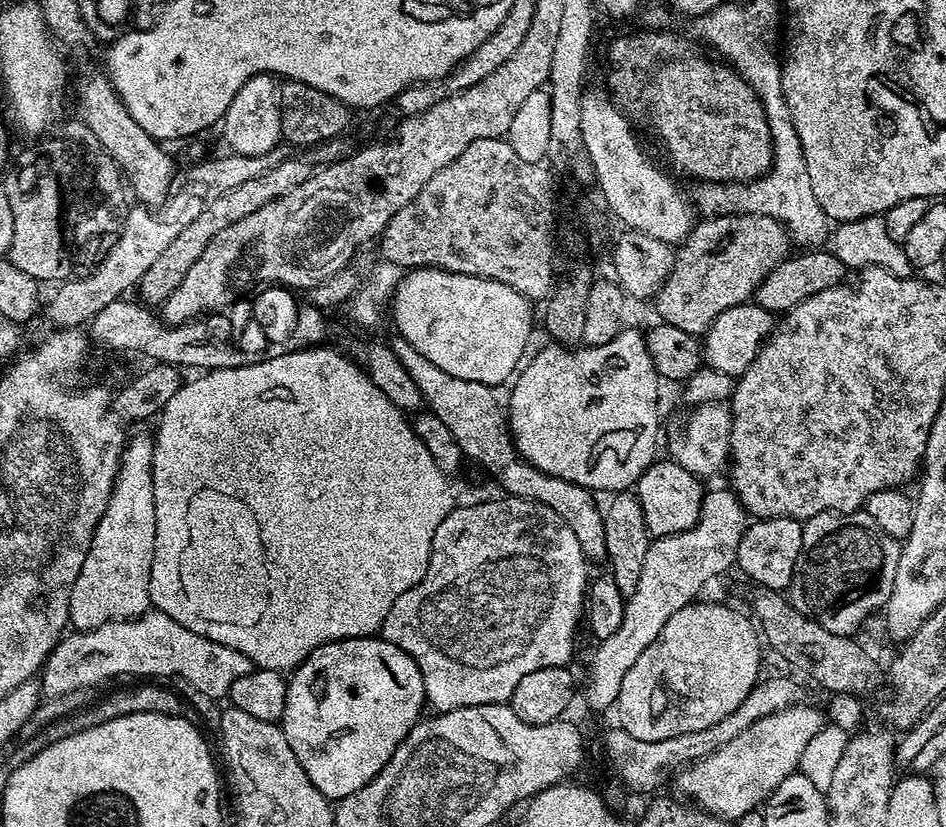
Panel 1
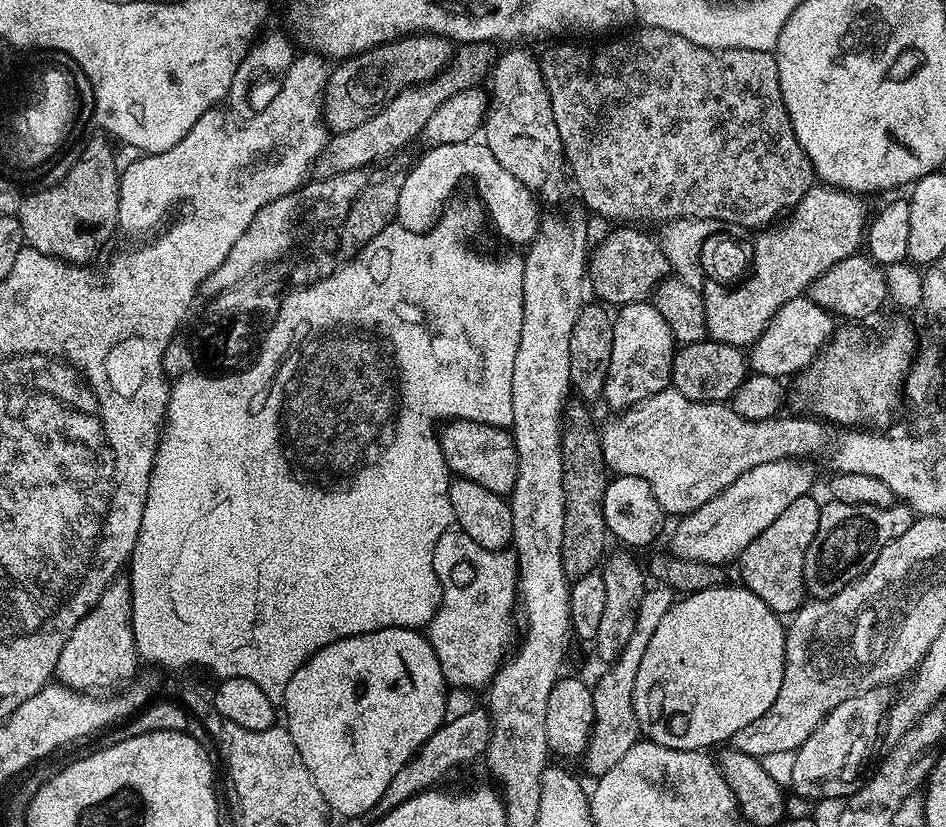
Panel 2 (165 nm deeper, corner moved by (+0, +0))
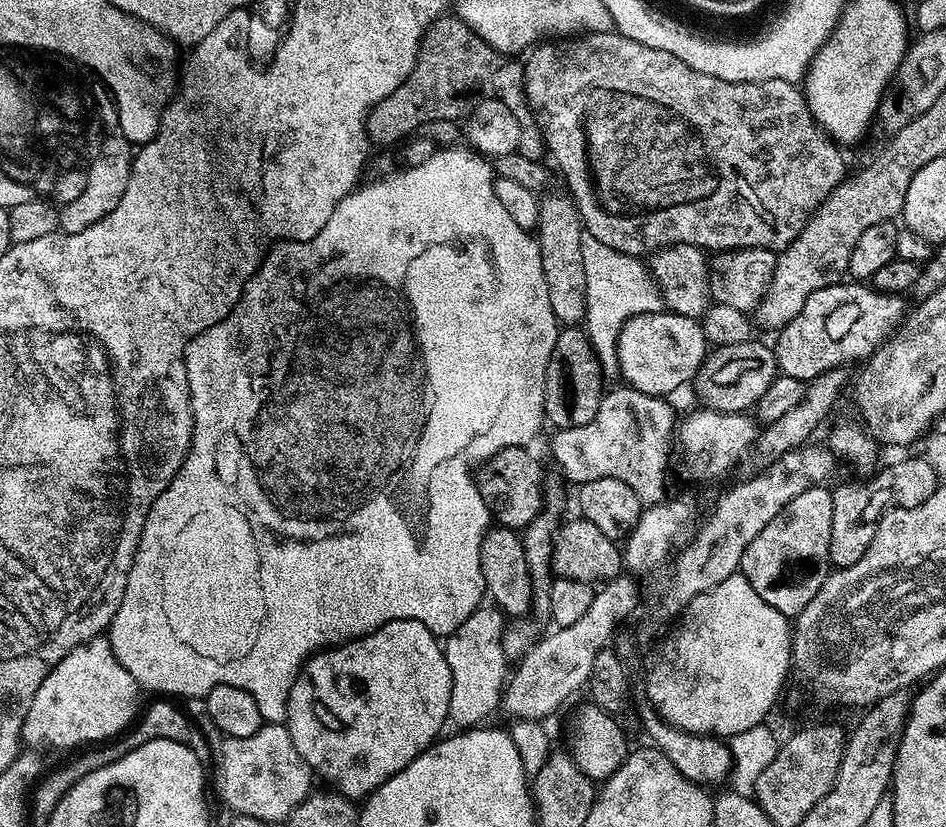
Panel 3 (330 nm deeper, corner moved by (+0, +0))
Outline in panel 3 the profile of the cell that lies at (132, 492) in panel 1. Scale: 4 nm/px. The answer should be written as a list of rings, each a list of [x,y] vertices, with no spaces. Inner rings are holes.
[[[101,634],[70,650],[70,654],[50,670],[42,686],[38,686],[38,694],[34,694],[26,710],[24,725],[20,727],[21,741],[32,750],[80,750],[111,741],[137,719],[142,708],[140,695],[140,685],[118,662],[107,635]]]

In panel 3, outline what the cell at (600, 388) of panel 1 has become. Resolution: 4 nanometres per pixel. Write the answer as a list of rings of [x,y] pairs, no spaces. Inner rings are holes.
[[[669,310],[642,313],[621,331],[617,342],[619,373],[624,376],[627,387],[668,398],[683,384],[691,385],[695,381],[696,371],[704,365],[709,351],[710,345],[699,319],[682,317]]]

